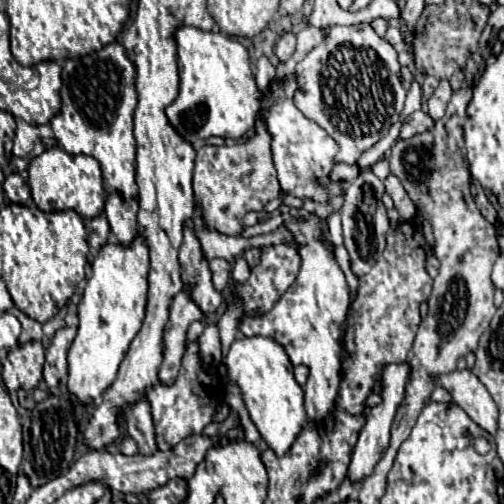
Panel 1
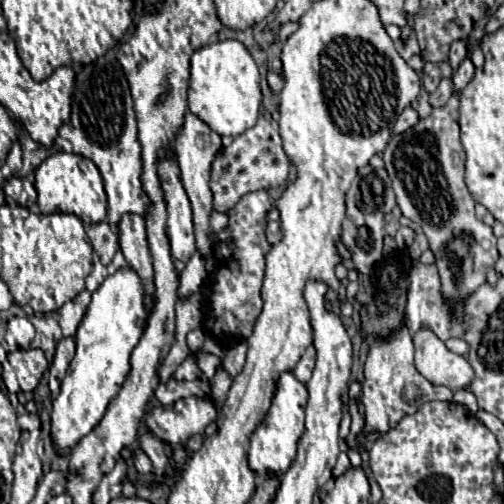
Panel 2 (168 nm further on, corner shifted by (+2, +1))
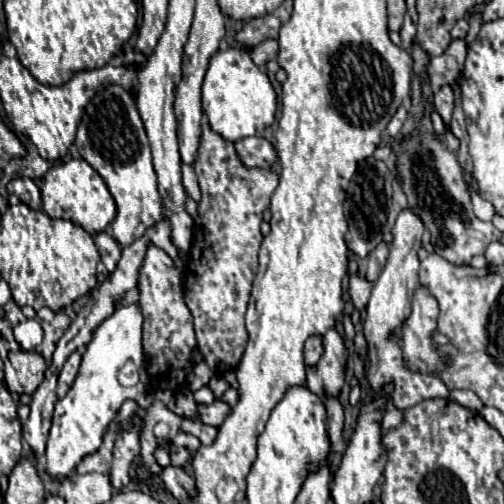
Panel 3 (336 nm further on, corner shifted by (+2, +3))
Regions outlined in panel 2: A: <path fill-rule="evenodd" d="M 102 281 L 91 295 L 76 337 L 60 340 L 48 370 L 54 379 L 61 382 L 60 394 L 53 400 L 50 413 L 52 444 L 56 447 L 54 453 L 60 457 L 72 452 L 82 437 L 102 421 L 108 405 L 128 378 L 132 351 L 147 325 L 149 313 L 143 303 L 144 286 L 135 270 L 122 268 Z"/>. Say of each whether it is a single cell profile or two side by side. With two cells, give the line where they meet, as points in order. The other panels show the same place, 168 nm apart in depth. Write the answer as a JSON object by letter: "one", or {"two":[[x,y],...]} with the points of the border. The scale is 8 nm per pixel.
{"A":{"two":[[75,338],[74,354],[67,366],[66,374],[62,381]]}}

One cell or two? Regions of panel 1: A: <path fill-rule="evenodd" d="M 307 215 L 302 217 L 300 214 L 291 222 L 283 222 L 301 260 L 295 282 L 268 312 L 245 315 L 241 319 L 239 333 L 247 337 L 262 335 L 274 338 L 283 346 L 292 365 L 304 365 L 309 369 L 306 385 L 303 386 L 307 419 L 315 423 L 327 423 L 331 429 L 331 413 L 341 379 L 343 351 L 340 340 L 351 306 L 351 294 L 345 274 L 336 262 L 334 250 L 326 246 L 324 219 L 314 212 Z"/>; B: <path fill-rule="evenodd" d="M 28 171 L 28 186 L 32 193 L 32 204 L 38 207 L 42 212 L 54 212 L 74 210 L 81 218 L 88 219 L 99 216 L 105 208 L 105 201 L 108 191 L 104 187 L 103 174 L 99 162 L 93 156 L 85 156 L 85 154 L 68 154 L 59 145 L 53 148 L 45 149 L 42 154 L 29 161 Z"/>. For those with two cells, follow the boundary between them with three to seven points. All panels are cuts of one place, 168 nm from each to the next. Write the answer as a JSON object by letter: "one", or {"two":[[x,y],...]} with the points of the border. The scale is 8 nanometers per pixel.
{"A":"one","B":"one"}

